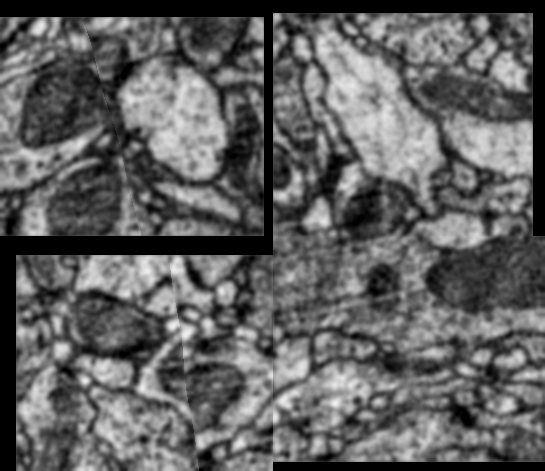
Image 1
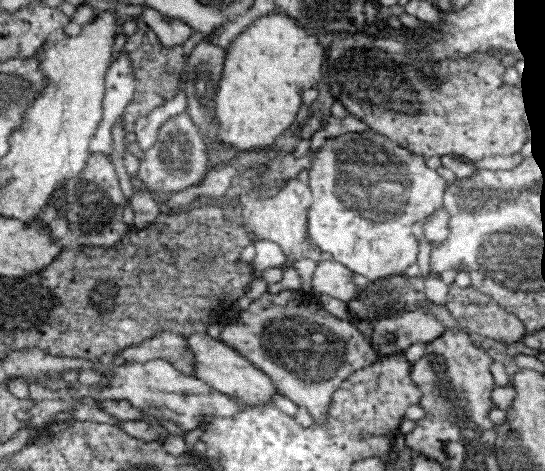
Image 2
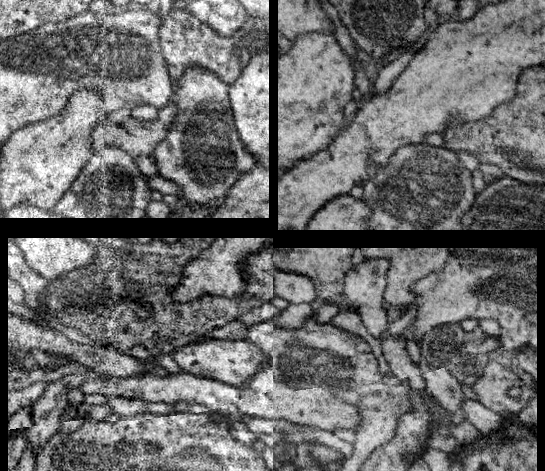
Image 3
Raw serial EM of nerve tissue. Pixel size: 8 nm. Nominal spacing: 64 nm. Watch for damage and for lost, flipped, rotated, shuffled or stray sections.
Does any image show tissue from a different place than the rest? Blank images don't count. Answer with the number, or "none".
none

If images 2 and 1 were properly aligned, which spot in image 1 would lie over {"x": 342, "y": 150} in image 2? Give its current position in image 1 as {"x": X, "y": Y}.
{"x": 106, "y": 175}

